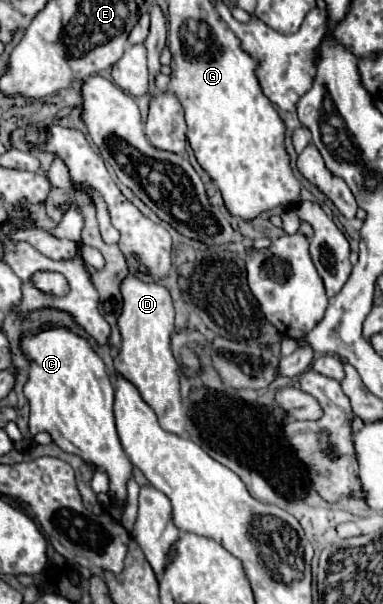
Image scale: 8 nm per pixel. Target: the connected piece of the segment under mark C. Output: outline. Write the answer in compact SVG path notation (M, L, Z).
M46 323L40 327L38 335L20 339L20 351L30 363L28 381L24 385L24 395L30 403L30 433L48 431L60 449L106 471L110 477L108 495L126 503L126 481L132 475L132 463L120 445L114 427L114 387L110 375L90 341L64 325Z

